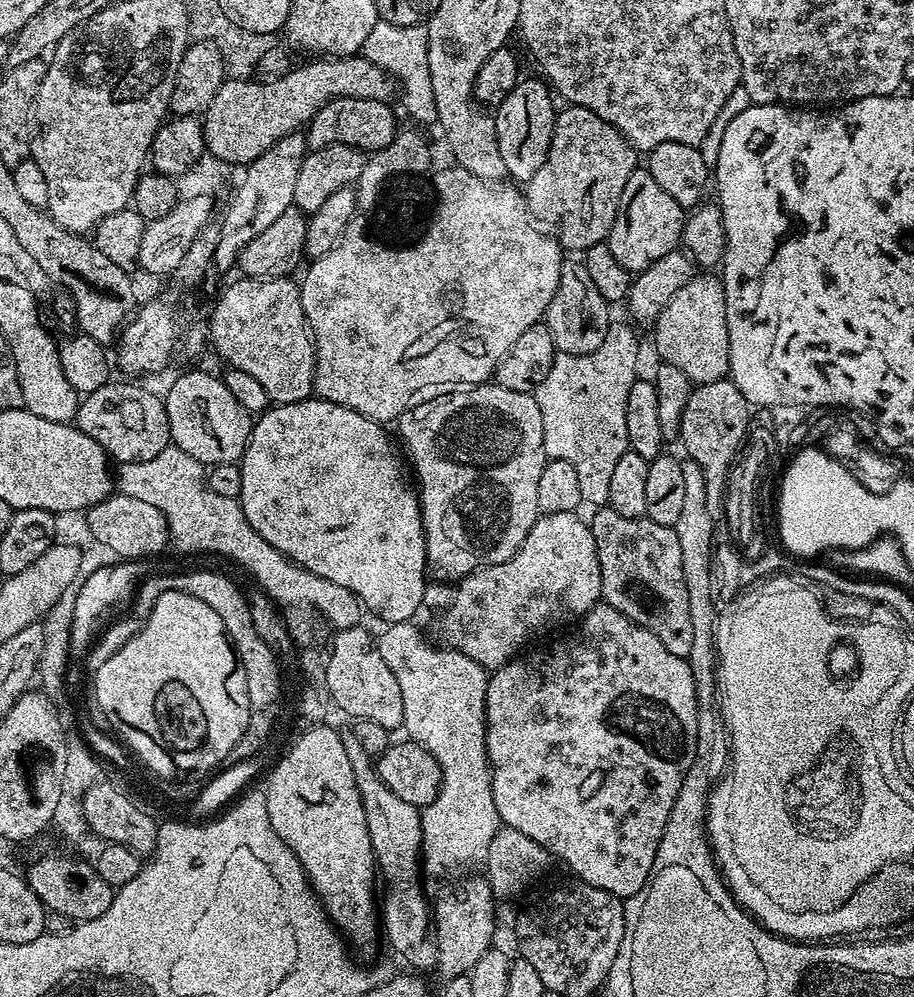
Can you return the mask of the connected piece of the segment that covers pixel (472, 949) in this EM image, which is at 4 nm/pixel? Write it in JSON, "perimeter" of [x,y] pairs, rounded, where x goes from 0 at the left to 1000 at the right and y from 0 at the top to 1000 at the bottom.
{"perimeter":[[[528,878],[516,879],[496,891],[490,891],[475,903],[475,934],[478,941],[476,974],[481,974],[482,984],[496,983],[498,979],[512,977],[525,961],[539,950],[538,938],[543,935],[543,908],[537,889]]]}

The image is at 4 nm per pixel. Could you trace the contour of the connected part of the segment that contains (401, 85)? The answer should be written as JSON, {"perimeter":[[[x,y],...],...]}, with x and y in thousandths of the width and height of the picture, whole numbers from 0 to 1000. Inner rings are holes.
{"perimeter":[[[412,20],[409,30],[405,30],[405,38],[400,38],[396,55],[409,66],[422,70],[435,85],[437,99],[442,99],[442,108],[460,124],[473,124],[477,118],[477,107],[475,106],[475,86],[470,86],[470,58],[466,58],[468,49],[468,29],[463,24],[453,26],[433,26],[421,20]]]}

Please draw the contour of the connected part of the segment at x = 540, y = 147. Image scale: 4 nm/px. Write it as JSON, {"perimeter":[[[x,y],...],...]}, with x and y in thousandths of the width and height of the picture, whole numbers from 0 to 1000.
{"perimeter":[[[570,79],[540,112],[545,151],[549,154],[556,177],[565,183],[577,183],[584,179],[584,175],[589,175],[593,162],[597,162],[606,134],[611,108],[609,105],[604,105],[604,100],[600,97],[601,85],[594,79],[591,80]]]}

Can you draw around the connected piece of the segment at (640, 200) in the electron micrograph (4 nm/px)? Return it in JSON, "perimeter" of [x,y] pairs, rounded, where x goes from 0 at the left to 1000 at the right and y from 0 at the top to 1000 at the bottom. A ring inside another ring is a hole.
{"perimeter":[[[697,168],[685,183],[685,191],[681,191],[676,215],[672,219],[672,227],[667,227],[663,242],[667,255],[672,255],[686,273],[695,275],[707,271],[707,267],[720,263],[724,255],[733,255],[745,248],[749,220],[749,210],[737,203],[729,191],[720,188],[720,183],[711,179],[708,168]]]}

